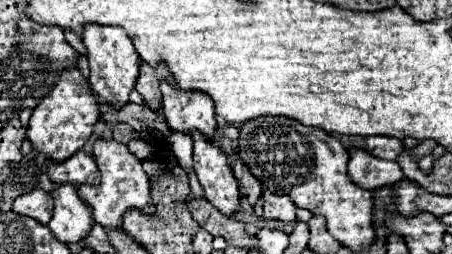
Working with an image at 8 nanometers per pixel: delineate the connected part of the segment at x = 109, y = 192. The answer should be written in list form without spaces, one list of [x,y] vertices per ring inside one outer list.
[[[98,138],[94,142],[94,160],[100,170],[100,184],[84,184],[78,186],[78,196],[92,208],[94,220],[102,224],[104,228],[118,228],[122,226],[122,214],[128,208],[140,208],[144,212],[152,212],[152,200],[150,200],[150,184],[148,176],[142,168],[142,162],[128,150],[126,144],[116,140],[104,140]]]

